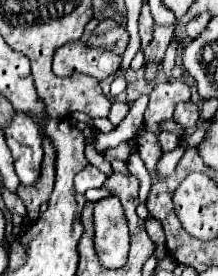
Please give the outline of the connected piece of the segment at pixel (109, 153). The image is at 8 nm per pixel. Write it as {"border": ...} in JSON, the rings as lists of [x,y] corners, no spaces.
{"border":[[[123,141],[119,143],[117,147],[111,147],[111,149],[105,149],[103,151],[103,157],[107,161],[113,161],[113,159],[121,159],[121,161],[129,161],[129,157],[133,155],[133,151],[137,151],[135,147],[129,145],[129,141]]]}

